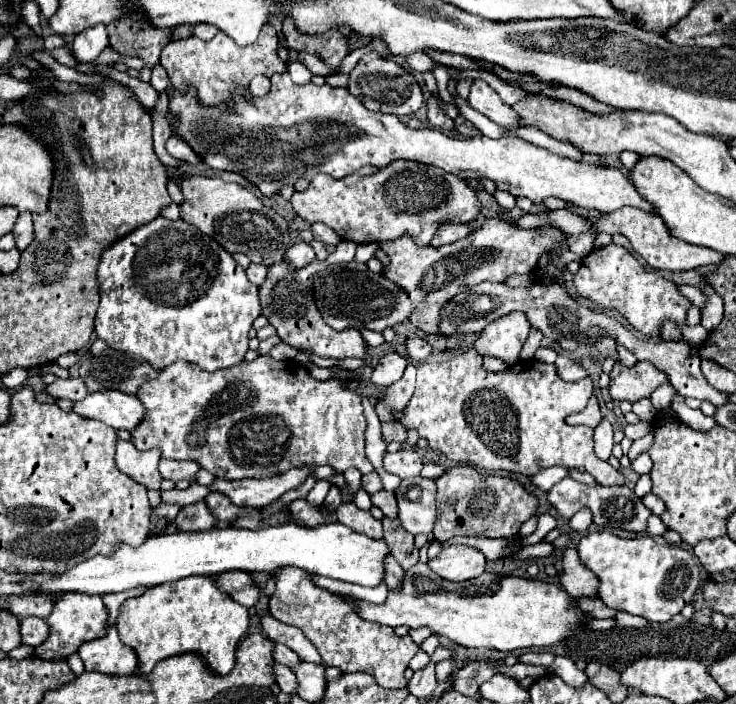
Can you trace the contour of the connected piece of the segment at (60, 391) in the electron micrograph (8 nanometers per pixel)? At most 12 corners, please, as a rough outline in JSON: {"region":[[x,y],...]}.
{"region":[[56,379],[44,389],[56,399],[80,401],[86,385],[78,379]]}

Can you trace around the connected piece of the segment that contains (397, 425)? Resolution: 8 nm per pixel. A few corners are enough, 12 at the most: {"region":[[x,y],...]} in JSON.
{"region":[[400,421],[382,423],[386,443],[404,443],[408,429]]}

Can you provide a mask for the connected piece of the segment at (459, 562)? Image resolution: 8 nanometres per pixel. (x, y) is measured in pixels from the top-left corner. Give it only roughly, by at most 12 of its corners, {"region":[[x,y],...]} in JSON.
{"region":[[472,547],[442,549],[428,567],[446,581],[484,573],[486,557]]}

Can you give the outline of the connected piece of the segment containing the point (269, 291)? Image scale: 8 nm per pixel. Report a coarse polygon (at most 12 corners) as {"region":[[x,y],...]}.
{"region":[[322,261],[268,267],[262,315],[288,345],[322,357],[358,357],[358,329],[336,331],[312,291]]}

